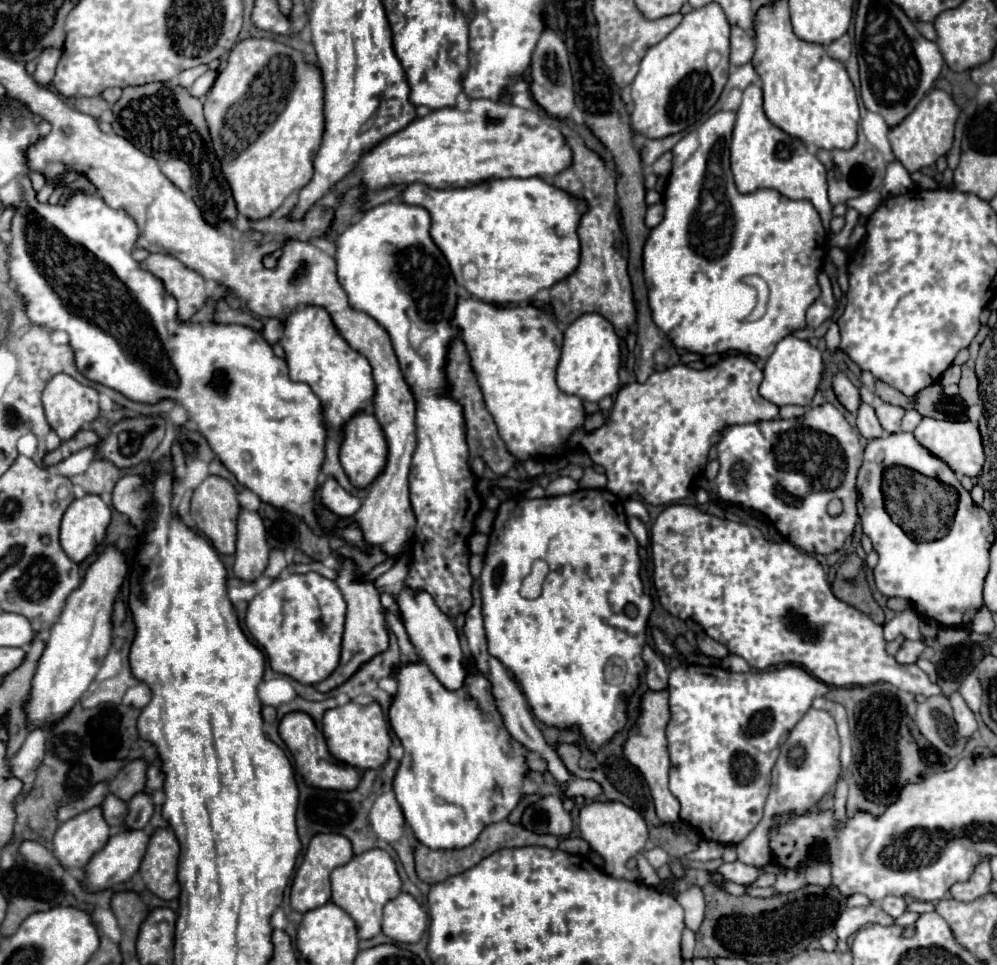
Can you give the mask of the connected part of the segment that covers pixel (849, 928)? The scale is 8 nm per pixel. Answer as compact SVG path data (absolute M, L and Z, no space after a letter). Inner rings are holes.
M858 906L858 908L848 908L840 914L840 920L836 920L836 934L840 940L850 938L856 930L860 930L866 924L882 924L882 926L890 926L894 924L894 920L884 914L884 910L880 906Z

